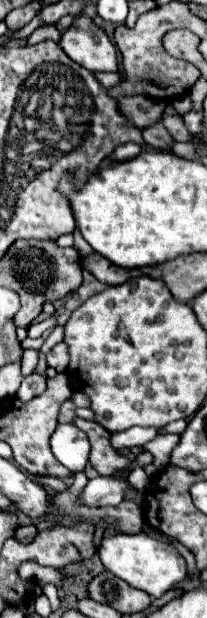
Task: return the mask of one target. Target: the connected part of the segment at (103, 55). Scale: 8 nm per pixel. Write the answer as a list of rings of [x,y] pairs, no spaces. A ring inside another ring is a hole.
[[[88,16],[74,18],[72,26],[62,34],[62,50],[90,72],[118,72],[116,48],[106,32]]]

